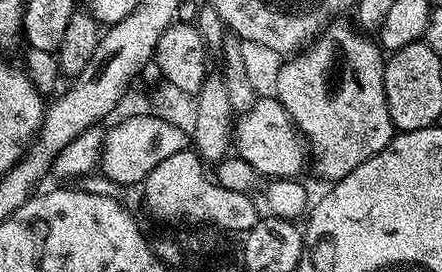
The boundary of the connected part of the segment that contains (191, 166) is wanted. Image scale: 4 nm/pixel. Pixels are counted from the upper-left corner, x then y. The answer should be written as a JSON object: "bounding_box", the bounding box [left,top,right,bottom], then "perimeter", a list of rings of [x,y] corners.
{"bounding_box":[141,148,261,234],"perimeter":[[[189,148],[178,154],[171,154],[153,168],[141,186],[145,206],[150,214],[167,224],[211,225],[238,234],[248,232],[261,217],[252,200],[254,197],[245,192],[227,190],[213,181],[210,175],[208,178],[203,169],[205,166],[200,156]]]}

